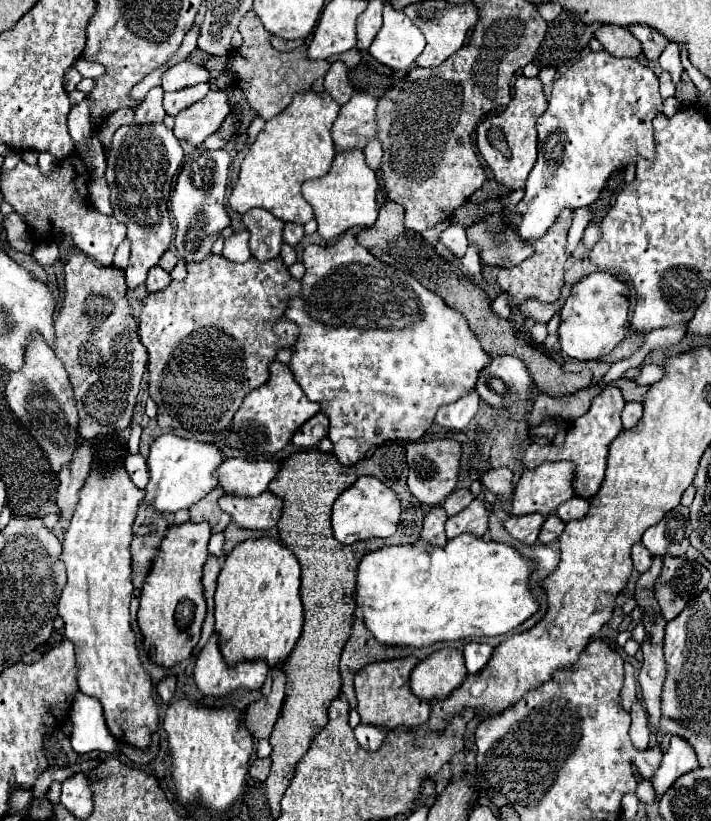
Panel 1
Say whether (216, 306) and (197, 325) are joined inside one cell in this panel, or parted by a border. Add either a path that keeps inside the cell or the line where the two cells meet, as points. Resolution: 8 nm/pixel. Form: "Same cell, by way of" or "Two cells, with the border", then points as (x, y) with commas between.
Same cell, by way of (211, 318)

